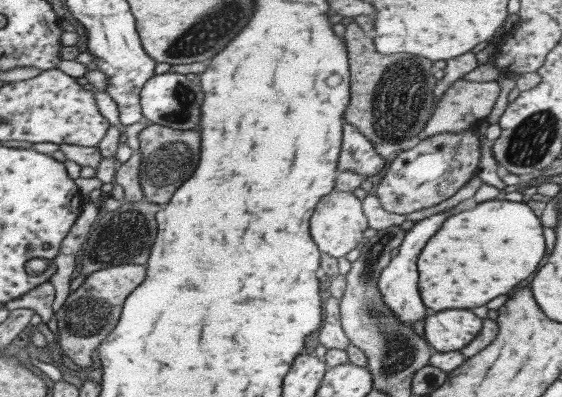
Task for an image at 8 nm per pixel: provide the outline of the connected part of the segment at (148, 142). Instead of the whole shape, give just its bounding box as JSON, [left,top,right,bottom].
[138,123,200,204]

